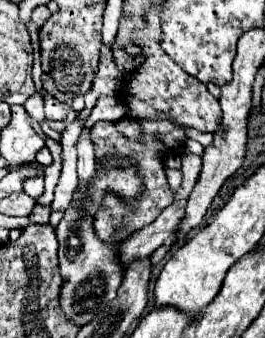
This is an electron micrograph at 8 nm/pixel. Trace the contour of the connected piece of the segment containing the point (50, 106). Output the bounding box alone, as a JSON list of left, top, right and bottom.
[44,93,70,119]

